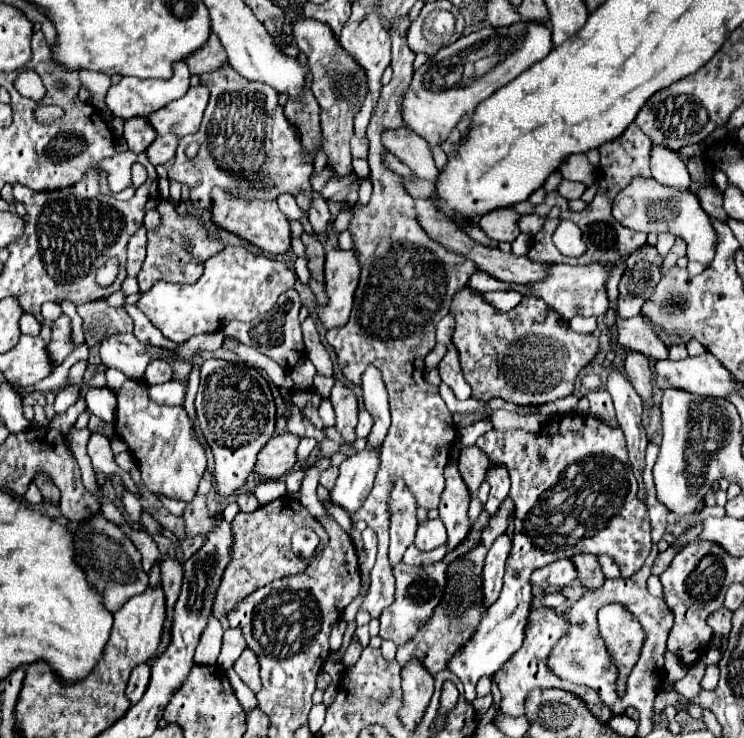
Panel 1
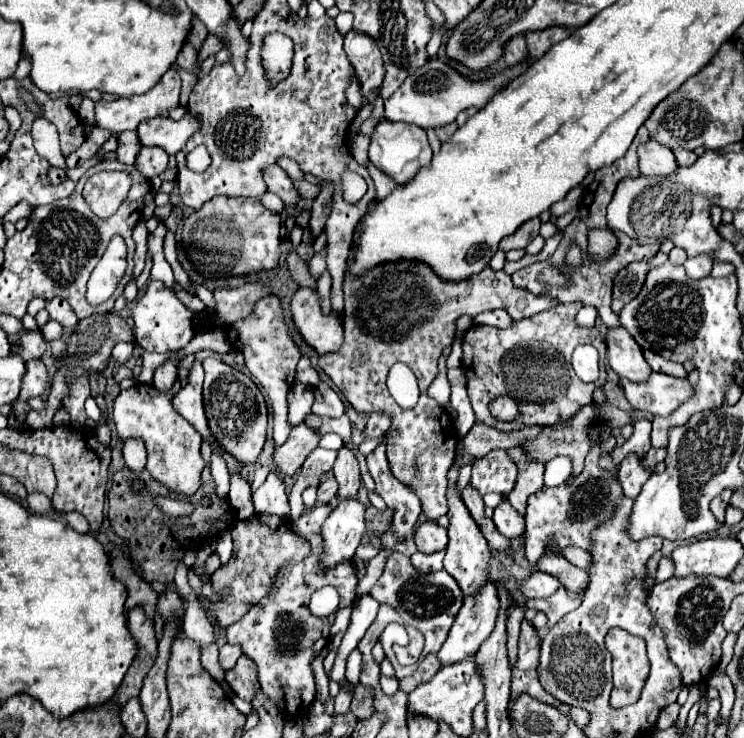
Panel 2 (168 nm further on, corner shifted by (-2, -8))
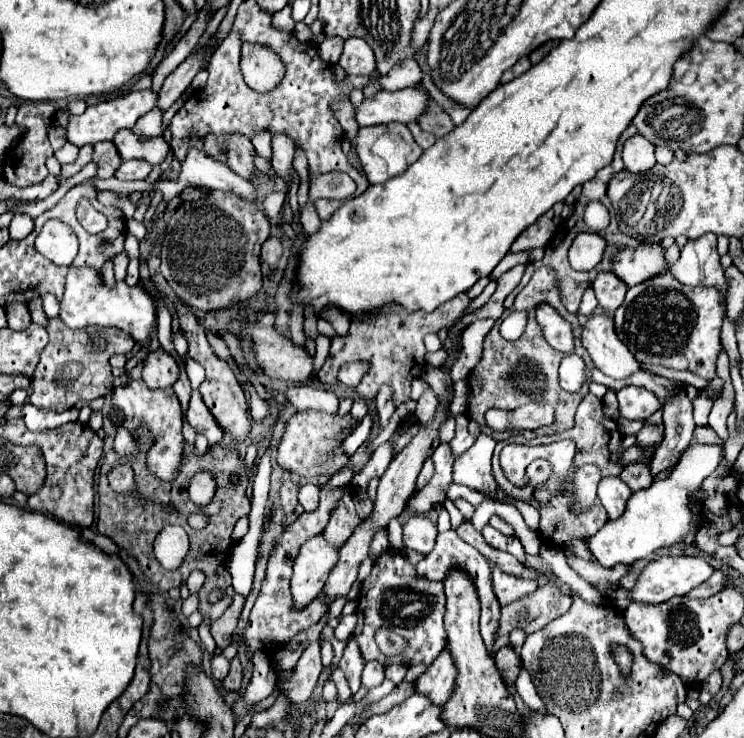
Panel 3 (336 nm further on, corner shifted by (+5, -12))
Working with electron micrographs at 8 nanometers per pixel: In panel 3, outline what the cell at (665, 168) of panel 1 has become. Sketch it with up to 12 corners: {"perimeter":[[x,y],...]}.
{"perimeter":[[641,134],[623,146],[625,170],[647,172],[657,164],[655,146]]}

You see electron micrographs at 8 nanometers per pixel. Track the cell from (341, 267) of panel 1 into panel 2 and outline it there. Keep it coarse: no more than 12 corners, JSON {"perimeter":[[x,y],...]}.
{"perimeter":[[298,288],[290,312],[298,334],[318,352],[344,340],[334,312],[320,312],[318,294]]}

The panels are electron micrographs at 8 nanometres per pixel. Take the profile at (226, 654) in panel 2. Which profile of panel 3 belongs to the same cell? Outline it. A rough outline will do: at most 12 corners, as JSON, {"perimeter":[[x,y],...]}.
{"perimeter":[[223,654],[211,660],[211,676],[223,680],[229,672],[229,660]]}

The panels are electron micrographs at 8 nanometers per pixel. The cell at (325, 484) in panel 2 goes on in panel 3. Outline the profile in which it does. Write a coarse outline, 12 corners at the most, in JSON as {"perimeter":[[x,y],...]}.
{"perimeter":[[305,484],[299,490],[299,502],[305,512],[319,506],[319,486]]}

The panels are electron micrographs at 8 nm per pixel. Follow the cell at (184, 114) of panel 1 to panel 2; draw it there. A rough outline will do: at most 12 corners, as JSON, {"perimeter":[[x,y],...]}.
{"perimeter":[[152,118],[138,124],[142,146],[160,146],[168,156],[184,148],[198,120]]}

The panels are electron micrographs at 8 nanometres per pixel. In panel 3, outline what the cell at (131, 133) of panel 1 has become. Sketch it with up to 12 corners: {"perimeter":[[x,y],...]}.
{"perimeter":[[113,142],[95,144],[99,178],[111,178],[119,164]]}

